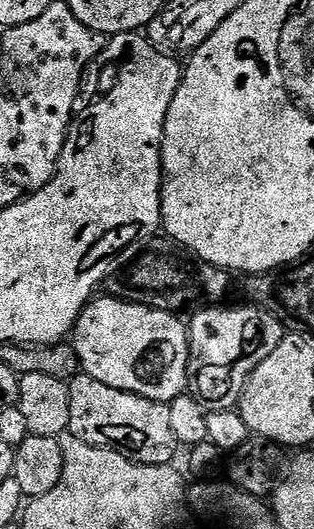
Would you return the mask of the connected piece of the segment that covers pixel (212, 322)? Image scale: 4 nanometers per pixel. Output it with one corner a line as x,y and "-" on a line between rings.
220,304
200,308
190,315
189,321
189,341
191,344
191,364
189,367
190,377
193,379
193,394
203,403
204,407
211,410
235,410
239,405
245,384
249,376
281,344
285,327
282,322
278,322
268,310
261,310
254,304
247,306
227,306

